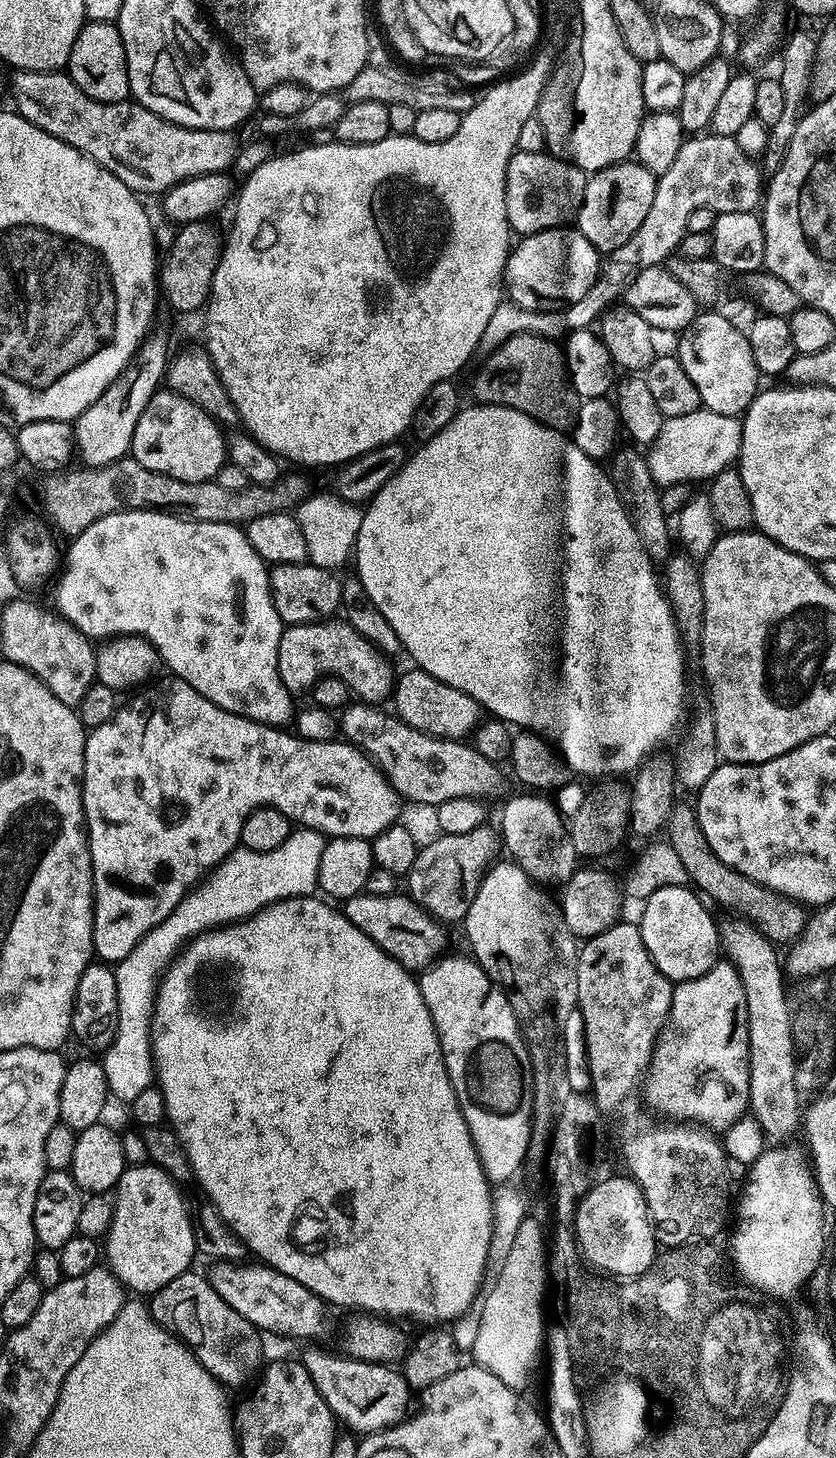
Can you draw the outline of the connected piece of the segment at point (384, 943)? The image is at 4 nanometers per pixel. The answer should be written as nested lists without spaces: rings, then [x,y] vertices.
[[[407,894],[351,896],[343,901],[342,911],[347,920],[362,930],[362,934],[369,936],[383,952],[390,954],[406,970],[423,970],[435,964],[448,944],[445,925]]]

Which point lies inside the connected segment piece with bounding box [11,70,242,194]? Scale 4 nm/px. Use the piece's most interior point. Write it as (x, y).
(150, 154)

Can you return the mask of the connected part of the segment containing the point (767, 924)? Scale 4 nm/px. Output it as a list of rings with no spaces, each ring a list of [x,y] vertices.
[[[678,800],[673,803],[664,830],[665,833],[668,832],[667,843],[678,853],[691,883],[707,899],[712,898],[722,906],[730,906],[732,908],[729,909],[737,910],[756,924],[767,939],[775,944],[788,944],[800,936],[806,919],[803,907],[787,896],[770,891],[769,888],[754,883],[752,879],[726,866],[711,849],[710,842],[707,841],[706,834],[703,834],[701,824],[697,820],[696,809],[689,801],[686,803]]]

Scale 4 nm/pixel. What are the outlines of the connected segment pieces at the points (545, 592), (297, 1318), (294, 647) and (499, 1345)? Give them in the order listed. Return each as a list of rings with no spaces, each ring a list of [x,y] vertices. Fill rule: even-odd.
[[[472,402],[469,408],[468,405],[461,407],[460,411],[456,413],[456,417],[446,427],[438,430],[438,434],[434,434],[434,438],[423,441],[419,447],[420,449],[413,456],[411,453],[405,459],[402,467],[377,490],[370,503],[363,509],[361,529],[358,530],[354,547],[354,561],[356,560],[354,574],[362,582],[370,602],[374,602],[374,606],[378,606],[378,610],[382,610],[386,622],[390,622],[391,628],[394,629],[394,634],[398,634],[401,649],[405,653],[408,651],[408,656],[412,659],[411,663],[415,667],[422,669],[423,672],[434,678],[438,678],[438,682],[446,682],[446,686],[454,686],[454,690],[462,690],[473,696],[485,713],[491,714],[495,719],[503,720],[517,729],[535,732],[536,735],[551,742],[568,763],[568,767],[572,769],[573,773],[580,775],[581,772],[584,776],[604,778],[609,774],[624,774],[620,772],[628,771],[631,773],[639,768],[641,760],[653,750],[659,749],[656,747],[675,730],[676,723],[680,720],[680,711],[684,708],[683,650],[685,651],[685,649],[682,647],[680,632],[676,629],[676,623],[672,617],[672,607],[668,605],[668,597],[662,587],[657,565],[646,554],[646,550],[638,538],[638,530],[634,530],[632,520],[628,517],[628,509],[620,501],[620,495],[614,486],[611,475],[605,469],[603,472],[600,469],[603,467],[597,461],[592,460],[586,454],[582,454],[582,450],[578,450],[576,443],[565,433],[556,432],[550,426],[530,418],[530,414],[522,414],[522,410],[514,410],[497,404]]]
[[[222,1260],[213,1263],[213,1268],[206,1272],[208,1281],[222,1294],[246,1322],[250,1322],[261,1333],[273,1332],[276,1336],[316,1336],[324,1328],[325,1301],[314,1295],[302,1282],[294,1282],[294,1278],[286,1278],[278,1270],[268,1267],[263,1262],[242,1264]]]
[[[343,618],[287,625],[278,646],[278,674],[288,692],[307,693],[324,677],[337,676],[346,682],[357,701],[373,706],[383,705],[383,700],[387,701],[394,691],[394,671],[388,660],[391,659]]]
[[[528,1214],[515,1233],[506,1266],[482,1307],[477,1338],[470,1351],[475,1363],[490,1370],[494,1378],[506,1382],[506,1386],[518,1393],[523,1393],[524,1387],[531,1382],[536,1359],[540,1356],[540,1343],[544,1340],[544,1318],[540,1303],[544,1300],[544,1287],[548,1280],[549,1257],[546,1255],[544,1228],[538,1217]]]

